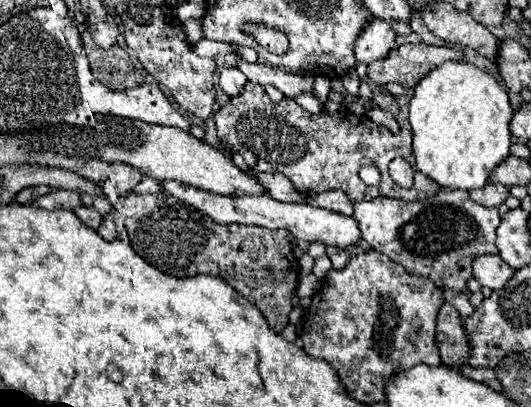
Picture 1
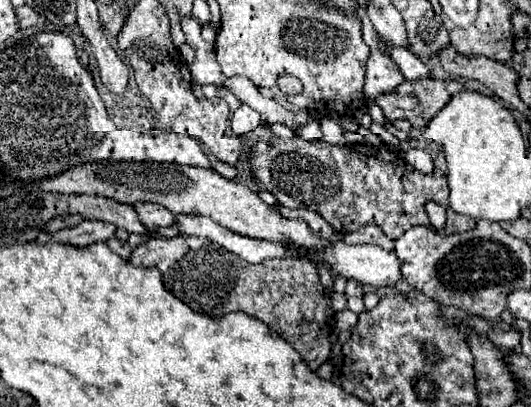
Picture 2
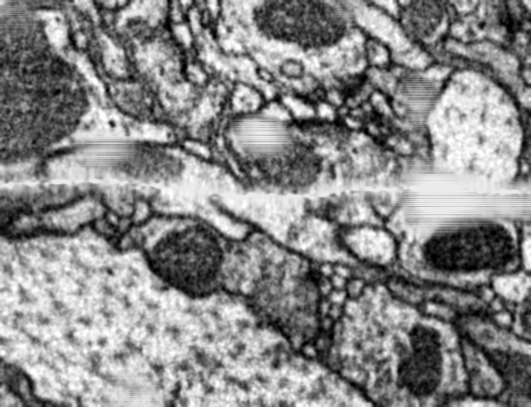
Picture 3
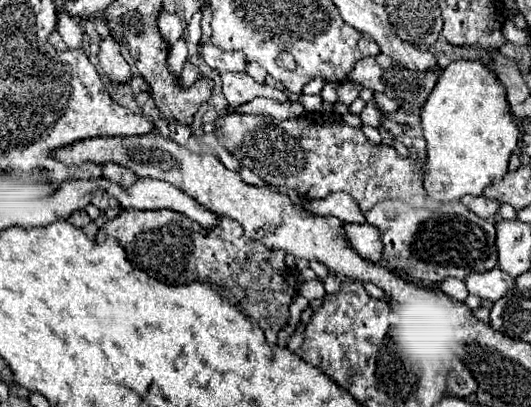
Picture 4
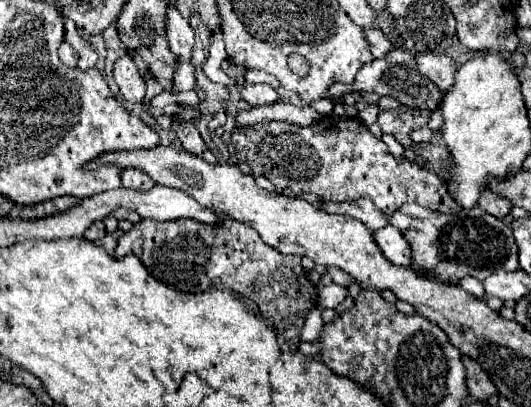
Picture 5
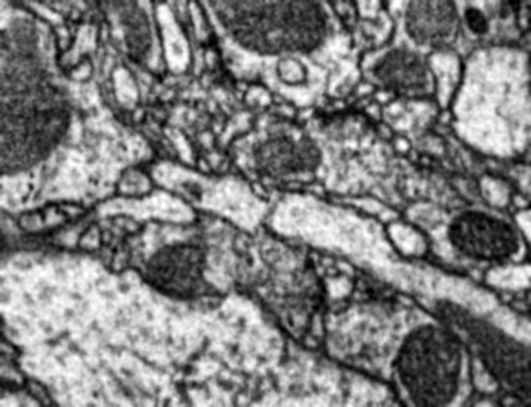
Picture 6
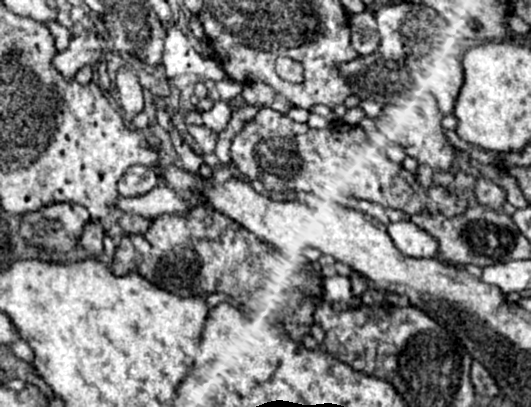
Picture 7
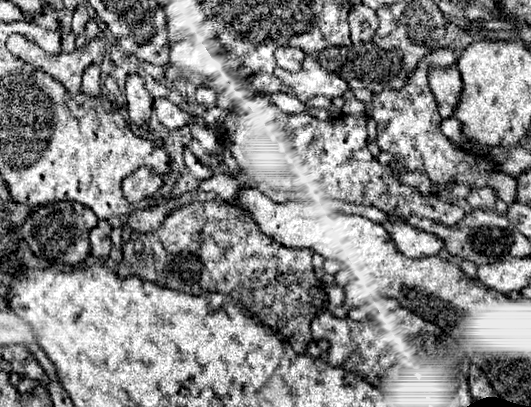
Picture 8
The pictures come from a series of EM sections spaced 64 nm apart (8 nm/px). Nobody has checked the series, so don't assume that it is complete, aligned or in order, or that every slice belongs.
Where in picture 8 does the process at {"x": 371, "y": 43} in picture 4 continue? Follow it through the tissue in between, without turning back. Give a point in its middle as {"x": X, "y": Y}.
{"x": 364, "y": 22}

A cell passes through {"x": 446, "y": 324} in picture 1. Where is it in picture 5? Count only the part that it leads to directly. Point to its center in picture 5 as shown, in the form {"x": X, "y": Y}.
{"x": 480, "y": 386}

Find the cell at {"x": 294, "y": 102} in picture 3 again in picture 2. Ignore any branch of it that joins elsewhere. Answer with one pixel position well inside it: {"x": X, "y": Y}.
{"x": 311, "y": 131}

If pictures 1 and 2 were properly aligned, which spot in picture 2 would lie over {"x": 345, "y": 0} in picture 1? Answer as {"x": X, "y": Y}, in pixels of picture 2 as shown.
{"x": 353, "y": 36}

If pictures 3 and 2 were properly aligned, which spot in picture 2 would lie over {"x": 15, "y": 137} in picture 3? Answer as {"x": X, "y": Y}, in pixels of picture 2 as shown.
{"x": 39, "y": 159}

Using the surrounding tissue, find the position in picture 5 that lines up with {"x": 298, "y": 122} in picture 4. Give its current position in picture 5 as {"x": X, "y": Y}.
{"x": 313, "y": 128}

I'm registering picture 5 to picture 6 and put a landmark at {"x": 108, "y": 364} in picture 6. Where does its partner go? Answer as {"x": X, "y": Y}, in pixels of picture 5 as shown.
{"x": 113, "y": 358}

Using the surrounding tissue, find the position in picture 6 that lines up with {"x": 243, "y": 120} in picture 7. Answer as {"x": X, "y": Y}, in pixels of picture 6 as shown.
{"x": 241, "y": 121}

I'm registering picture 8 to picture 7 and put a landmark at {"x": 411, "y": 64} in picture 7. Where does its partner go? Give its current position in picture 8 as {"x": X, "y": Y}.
{"x": 411, "y": 53}

